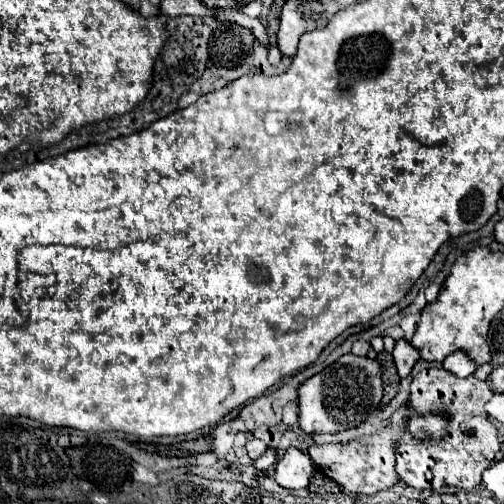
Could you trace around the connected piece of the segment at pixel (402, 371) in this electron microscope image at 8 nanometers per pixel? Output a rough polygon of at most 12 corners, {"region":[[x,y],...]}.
{"region":[[404,339],[396,341],[392,357],[400,377],[412,371],[418,351]]}

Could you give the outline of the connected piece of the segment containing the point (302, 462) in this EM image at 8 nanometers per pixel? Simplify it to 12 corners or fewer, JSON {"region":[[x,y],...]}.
{"region":[[288,449],[274,479],[284,489],[306,489],[316,467],[304,451]]}

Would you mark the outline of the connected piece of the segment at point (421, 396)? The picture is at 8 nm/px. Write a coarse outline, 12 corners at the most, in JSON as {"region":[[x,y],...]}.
{"region":[[416,373],[408,407],[444,413],[442,439],[396,441],[400,481],[474,489],[500,451],[474,375]]}

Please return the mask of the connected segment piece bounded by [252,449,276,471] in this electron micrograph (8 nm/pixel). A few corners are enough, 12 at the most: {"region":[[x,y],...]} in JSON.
{"region":[[268,449],[252,465],[266,471],[276,463],[276,451]]}

